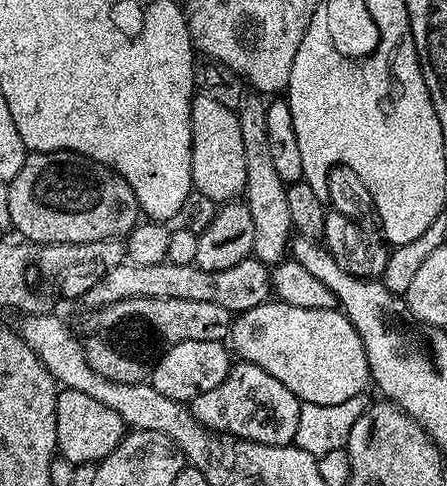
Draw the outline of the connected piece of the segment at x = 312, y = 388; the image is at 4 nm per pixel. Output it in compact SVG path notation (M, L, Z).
M271 301L264 305L256 305L256 309L241 312L230 327L229 342L234 343L233 350L238 350L239 360L260 365L264 373L272 373L284 389L288 389L302 403L330 406L356 397L371 386L370 366L364 353L364 345L360 341L360 333L352 325L352 321L341 310L335 309L296 309L287 303Z

